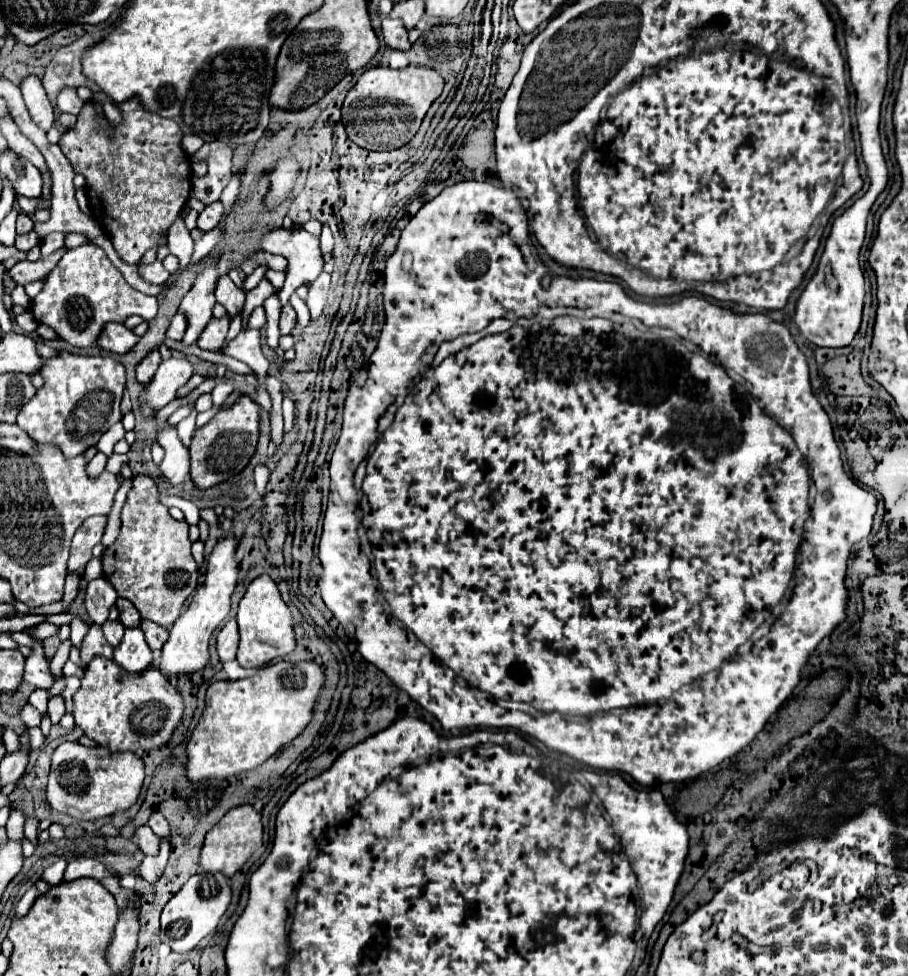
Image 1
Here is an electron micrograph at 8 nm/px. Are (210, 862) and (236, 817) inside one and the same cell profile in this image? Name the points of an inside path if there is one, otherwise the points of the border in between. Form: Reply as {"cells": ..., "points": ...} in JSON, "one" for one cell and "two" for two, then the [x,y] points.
{"cells":"one","points":[[224,841]]}

